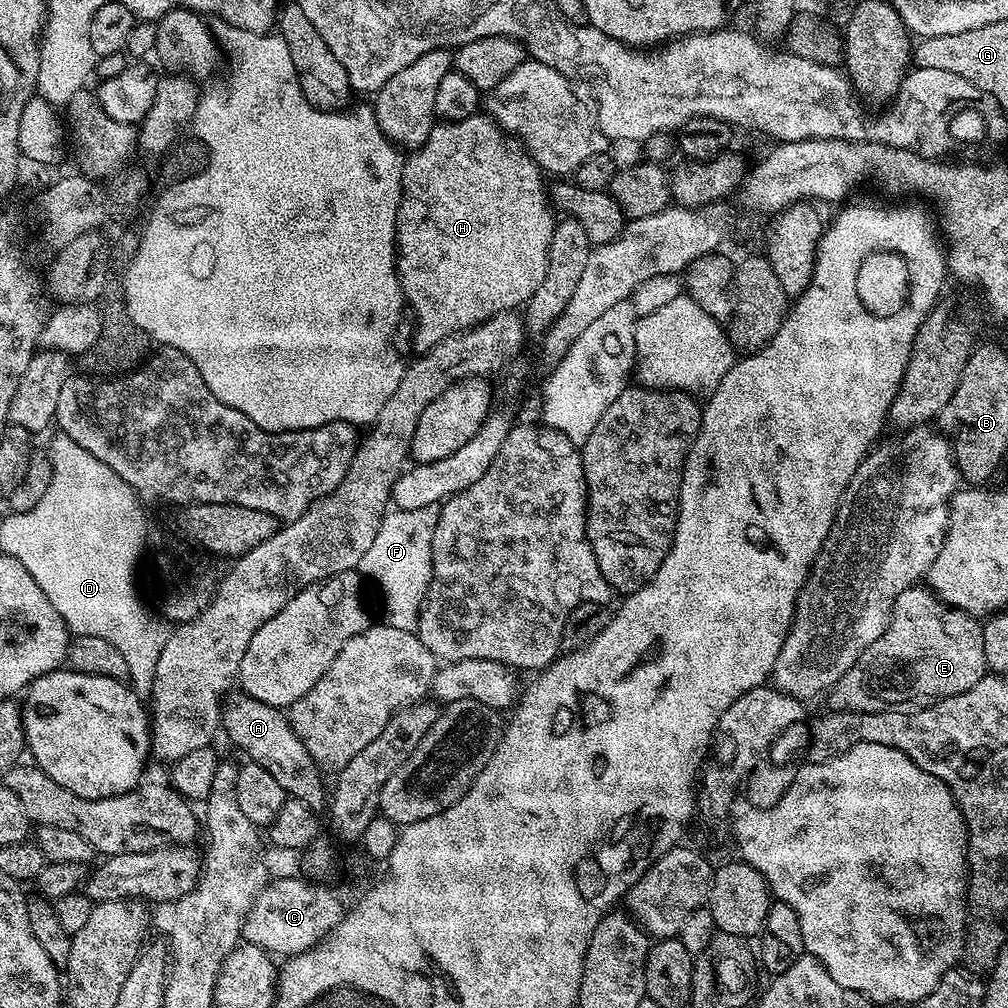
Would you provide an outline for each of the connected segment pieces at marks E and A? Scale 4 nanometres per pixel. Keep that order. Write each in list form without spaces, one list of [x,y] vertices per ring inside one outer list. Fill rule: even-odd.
[[[913,586],[902,590],[902,594],[898,594],[898,602],[894,602],[892,621],[886,626],[882,638],[870,645],[860,655],[858,662],[854,662],[854,666],[850,666],[850,670],[838,678],[826,699],[837,712],[887,712],[924,708],[954,694],[962,694],[988,672],[986,650],[982,650],[983,633],[984,629],[977,617],[963,612],[961,608],[951,608],[931,588]]]
[[[232,690],[225,695],[220,710],[223,735],[228,735],[251,763],[262,766],[282,786],[282,790],[291,799],[306,802],[310,807],[320,810],[326,804],[326,788],[322,769],[310,758],[310,750],[306,750],[292,728],[292,721],[281,709],[266,706],[266,702],[258,702],[258,698],[250,698],[244,692]],[[321,776],[321,777],[320,777]]]

